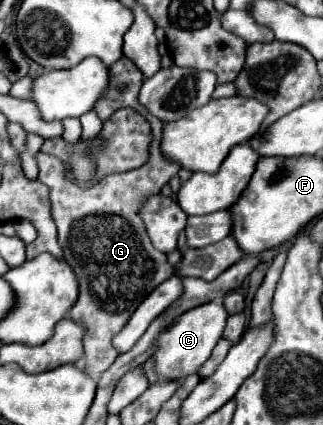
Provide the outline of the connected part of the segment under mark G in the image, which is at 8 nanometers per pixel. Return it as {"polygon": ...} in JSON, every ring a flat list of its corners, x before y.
{"polygon":[[122,56,110,66,110,74,110,90,96,102,94,112,102,122,120,108,132,108,142,114,152,126,148,162,128,172,108,174,90,188,80,188,76,180,66,178,66,166,60,158,44,152,36,154,36,162,40,166,40,182,50,188,52,218,58,226,58,242,64,250,64,258,72,264,80,282,80,296,70,310,70,318,82,322,88,328,84,342,84,368,92,378,98,378,116,360,118,352,112,346,112,336,116,330,122,330,124,322,138,308,142,298,150,294,150,290,174,274,166,254,154,250,144,222,138,216,138,208,146,198,158,194,162,186,178,174,180,168,168,162,160,152,162,122,138,102,138,90,144,82,142,72,132,60]]}

